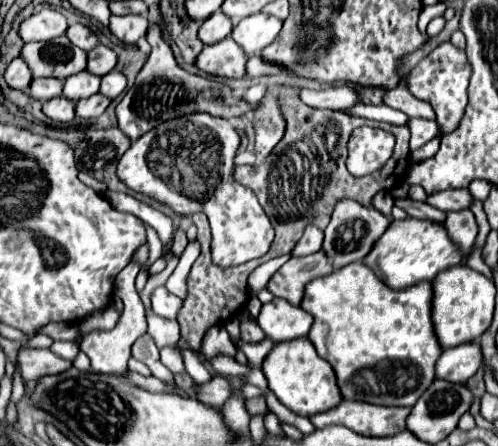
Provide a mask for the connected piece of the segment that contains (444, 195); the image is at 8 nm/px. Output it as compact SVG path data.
M446 189L442 193L430 195L428 203L442 211L460 211L460 209L470 209L474 197L470 195L468 189Z

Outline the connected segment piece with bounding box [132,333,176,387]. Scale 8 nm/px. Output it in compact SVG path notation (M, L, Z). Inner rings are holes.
M144 333L142 337L136 339L136 343L134 343L134 347L132 347L132 357L138 359L138 361L142 361L142 363L146 363L148 369L152 371L152 375L158 377L160 381L164 381L166 385L171 385L172 387L176 385L172 373L160 363L158 347L156 347L154 339L152 339L148 333Z

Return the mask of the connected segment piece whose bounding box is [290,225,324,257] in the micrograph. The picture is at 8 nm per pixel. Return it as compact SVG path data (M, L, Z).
M308 225L300 241L296 243L296 247L290 251L290 255L296 257L296 255L308 255L314 251L320 251L322 237L324 237L322 230L313 225Z

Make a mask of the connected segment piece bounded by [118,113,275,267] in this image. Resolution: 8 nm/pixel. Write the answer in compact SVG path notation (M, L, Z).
M188 113L184 117L176 117L172 121L166 121L150 129L146 135L134 141L118 163L118 177L130 189L146 193L166 203L170 209L174 209L180 215L192 215L196 211L206 213L212 227L211 255L214 263L220 267L242 265L250 259L262 257L270 249L275 232L270 219L260 207L254 191L240 183L234 183L232 179L232 169L234 169L232 159L238 145L240 145L240 137L228 119L212 117L210 113Z

